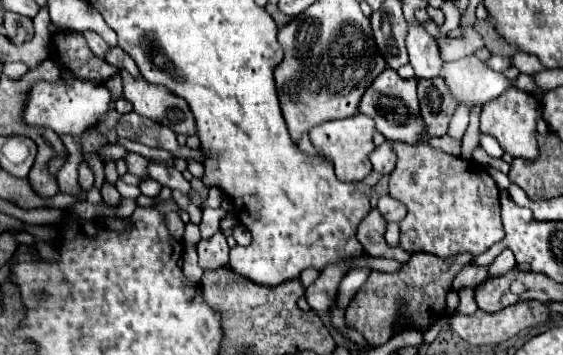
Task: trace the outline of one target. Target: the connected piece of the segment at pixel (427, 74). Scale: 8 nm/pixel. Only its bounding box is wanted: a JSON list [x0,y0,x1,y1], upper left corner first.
[406,24,442,80]

